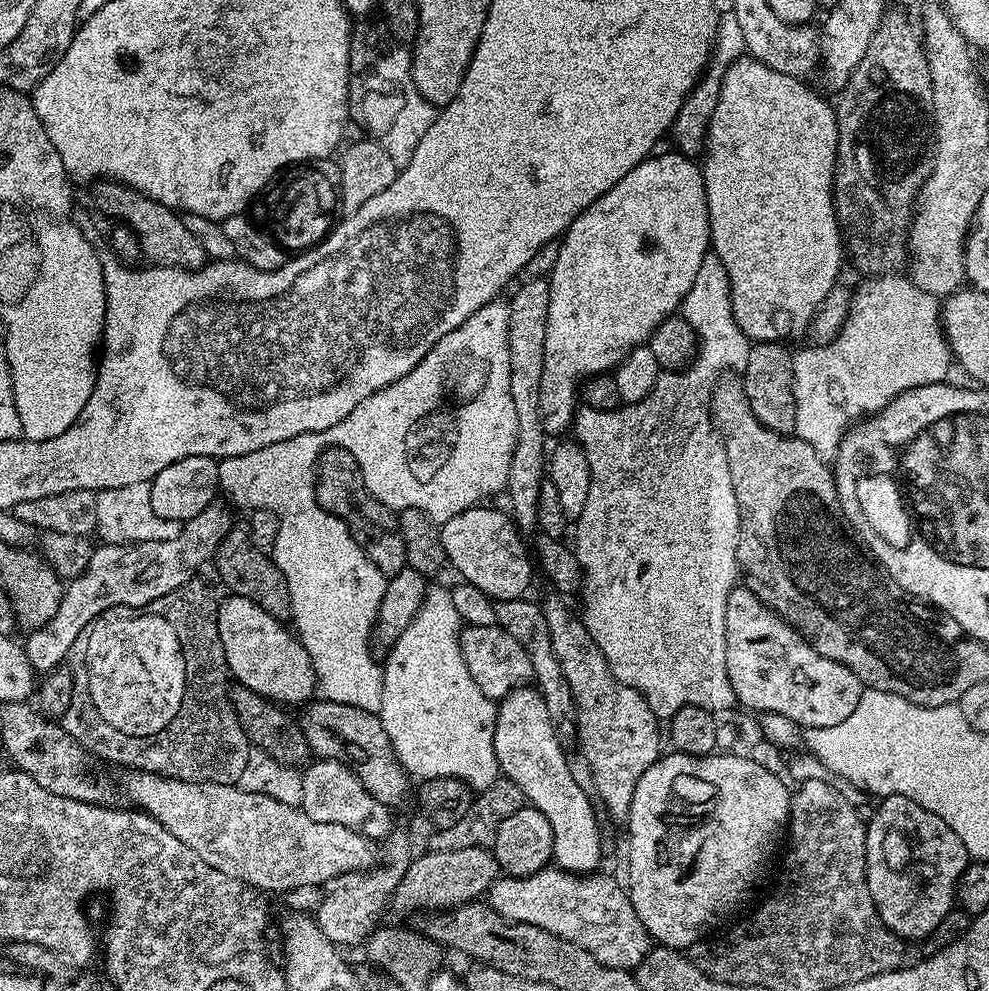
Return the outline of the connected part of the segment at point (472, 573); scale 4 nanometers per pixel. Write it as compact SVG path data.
M480 504L475 508L468 508L462 514L455 515L454 518L448 519L441 525L442 546L446 550L449 565L454 566L465 583L476 586L493 601L521 599L532 582L532 566L534 570L534 562L529 549L527 552L522 542L523 535L509 513L484 507L485 505Z

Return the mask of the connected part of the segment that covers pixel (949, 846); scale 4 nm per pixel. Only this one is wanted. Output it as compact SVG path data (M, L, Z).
M885 796L877 804L880 805L877 806L876 813L873 814L872 820L870 816L866 824L866 882L870 886L870 898L874 898L874 906L882 918L882 922L895 936L899 936L901 941L923 942L930 934L930 930L934 930L934 926L938 926L938 922L942 922L942 918L946 918L946 914L953 911L956 904L956 884L962 878L964 867L970 863L969 854L966 846L962 846L962 838L958 838L958 834L954 834L954 830L950 830L950 826L944 819L938 814L930 814L930 810L918 806L918 802L901 796Z

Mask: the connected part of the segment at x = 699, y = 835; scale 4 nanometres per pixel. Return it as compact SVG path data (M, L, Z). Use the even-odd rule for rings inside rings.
M675 750L669 753L655 760L634 788L634 802L630 802L626 821L629 836L626 891L653 941L666 948L686 950L739 917L757 899L756 891L768 876L768 863L776 851L781 851L786 836L792 792L777 773L762 770L748 754L691 756Z

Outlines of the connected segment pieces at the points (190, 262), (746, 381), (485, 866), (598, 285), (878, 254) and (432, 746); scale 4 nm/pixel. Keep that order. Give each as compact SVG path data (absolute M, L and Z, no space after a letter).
M100 180L93 188L96 188L92 192L92 200L97 208L95 211L100 211L104 216L113 216L113 221L126 222L134 234L138 234L140 254L145 261L162 268L181 268L191 272L209 263L206 250L202 250L198 238L190 234L181 213L162 206L162 202L154 202L154 198L120 184L117 180Z
M761 340L752 344L750 354L746 358L746 366L742 370L744 393L750 402L754 416L762 426L774 430L783 436L791 436L796 431L796 403L794 402L794 366L793 353L788 352L789 345L779 340Z
M486 848L425 852L425 856L417 855L408 863L402 882L390 899L390 908L392 906L394 911L423 913L425 910L451 910L457 904L483 897L502 872L495 855Z
M669 150L643 160L622 182L610 186L568 227L559 241L557 262L550 275L550 314L546 318L546 358L538 406L549 437L560 438L573 427L578 393L589 378L611 373L632 349L647 345L652 331L683 305L690 286L710 250L708 199L701 165L691 156Z
M888 10L881 18L880 25L873 36L873 40L866 50L865 57L858 63L856 69L839 93L840 101L835 101L836 125L838 126L838 146L836 147L836 172L832 176L832 205L836 208L836 220L840 224L842 243L847 259L863 275L868 278L881 276L894 276L905 271L910 260L908 251L908 234L912 227L912 218L916 201L920 199L920 188L932 174L932 162L934 159L934 145L936 143L936 115L934 114L934 90L930 78L930 66L928 55L924 52L924 34L919 23L916 24L904 12Z
M429 587L418 614L414 614L414 622L410 622L410 626L406 626L406 630L402 630L400 637L387 649L388 661L385 659L382 664L384 685L378 715L382 726L386 726L386 734L390 734L390 742L405 772L424 780L458 778L473 790L483 790L502 776L494 754L497 705L482 694L478 682L474 682L470 670L466 670L460 649L461 627L451 587Z

